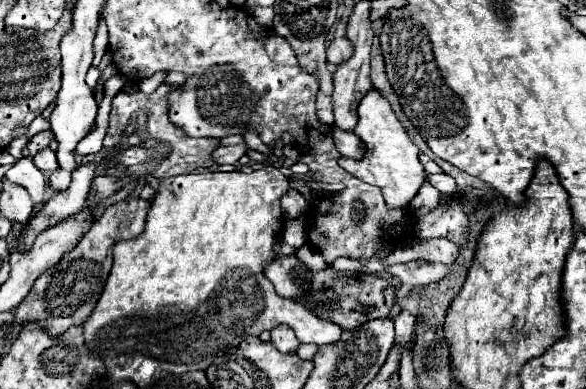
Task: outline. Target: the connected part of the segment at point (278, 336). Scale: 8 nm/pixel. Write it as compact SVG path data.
M279 325L271 329L271 343L281 351L281 353L295 353L297 347L301 345L299 339L295 337L293 329L287 325Z

